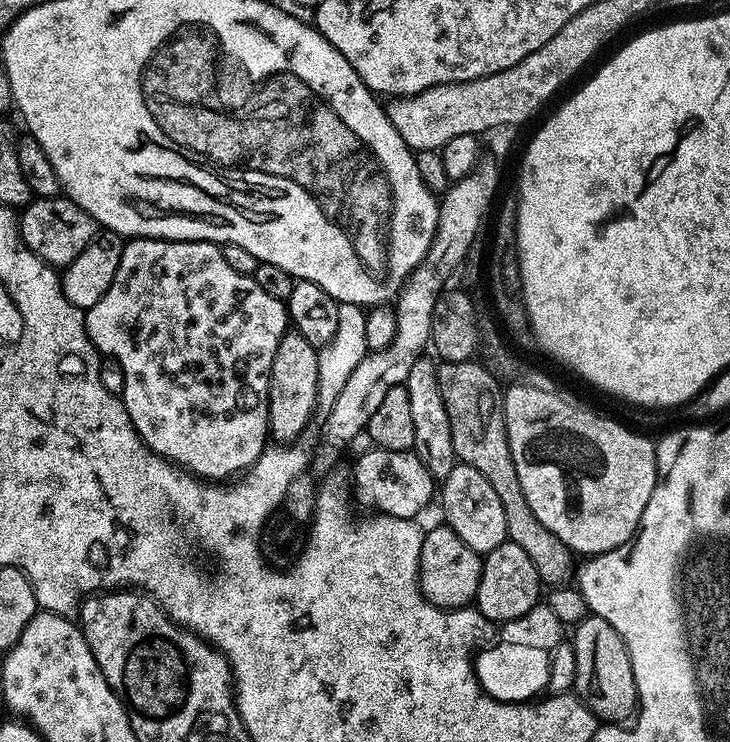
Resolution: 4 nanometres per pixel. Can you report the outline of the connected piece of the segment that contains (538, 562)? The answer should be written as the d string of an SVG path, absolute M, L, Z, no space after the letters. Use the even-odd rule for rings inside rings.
M475 359L462 362L444 362L437 367L438 386L450 418L450 434L455 459L461 464L468 464L478 474L490 482L494 494L502 501L502 514L506 514L508 539L522 550L526 550L534 570L538 570L541 585L549 589L562 588L573 579L572 559L574 553L557 536L550 534L530 510L526 494L522 494L522 482L518 482L518 470L510 454L506 422L504 421L504 392L502 384L495 380L480 362Z

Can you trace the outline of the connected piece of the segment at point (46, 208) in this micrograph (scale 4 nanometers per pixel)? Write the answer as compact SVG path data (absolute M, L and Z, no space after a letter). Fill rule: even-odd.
M61 194L59 196L41 196L33 199L19 213L18 223L20 226L20 236L24 239L24 245L34 253L38 259L45 264L52 265L57 270L68 267L86 246L98 235L98 225L96 220L82 206L78 206L73 200Z

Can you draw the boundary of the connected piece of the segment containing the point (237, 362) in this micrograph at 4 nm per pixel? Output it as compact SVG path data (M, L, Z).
M132 238L125 243L122 262L118 266L118 274L114 274L114 282L110 282L110 290L106 290L106 294L93 308L87 309L84 317L84 328L88 331L88 337L91 338L93 346L96 347L96 351L105 357L116 359L122 366L122 370L124 371L124 391L122 393L122 399L126 410L130 414L130 422L136 427L136 432L140 435L141 440L153 452L157 452L159 456L164 457L165 460L171 462L173 465L179 466L195 474L197 477L205 478L210 482L221 481L222 476L232 478L237 474L243 473L245 470L251 468L255 464L256 459L264 453L265 447L270 440L270 429L268 427L268 375L274 362L274 350L278 350L278 342L284 337L289 324L288 309L285 301L279 300L278 298L270 298L270 294L266 294L266 290L262 290L262 286L258 286L255 276L238 274L238 270L232 269L226 262L221 245L213 244L207 240L153 240L151 238Z

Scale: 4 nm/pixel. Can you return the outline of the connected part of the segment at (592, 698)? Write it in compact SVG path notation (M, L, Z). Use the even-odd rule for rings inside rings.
M591 614L575 625L573 632L576 633L570 636L570 643L576 659L575 695L597 721L624 722L620 720L626 719L628 715L631 717L637 711L638 697L630 654L626 650L626 642L622 642L622 634L618 634L618 630L614 630L606 618Z

